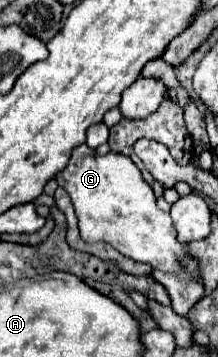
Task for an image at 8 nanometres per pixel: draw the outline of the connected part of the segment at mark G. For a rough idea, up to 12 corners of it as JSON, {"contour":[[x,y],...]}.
{"contour":[[72,151],[80,237],[202,281],[130,157]]}

